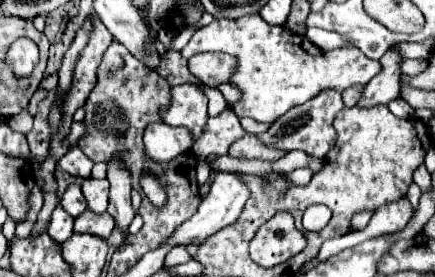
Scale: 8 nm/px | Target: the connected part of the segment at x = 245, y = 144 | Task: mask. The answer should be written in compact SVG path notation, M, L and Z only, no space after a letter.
M244 137L244 139L238 139L230 145L228 149L228 155L230 157L238 157L238 159L262 159L262 161L276 161L284 155L284 151L266 151L264 145L254 139L254 137Z

